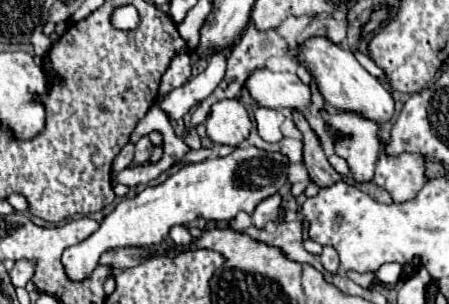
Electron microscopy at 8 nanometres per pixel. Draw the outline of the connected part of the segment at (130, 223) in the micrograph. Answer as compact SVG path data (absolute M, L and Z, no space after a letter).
M255 146L235 148L229 156L213 156L203 162L183 164L175 174L167 176L165 182L157 186L143 188L133 198L123 198L111 214L103 218L99 228L83 242L69 246L63 252L63 268L69 280L81 282L91 276L103 252L111 248L125 246L159 246L169 230L177 224L189 224L203 216L205 220L231 220L239 212L253 214L255 206L279 192L287 182L287 158L277 152L265 152Z

